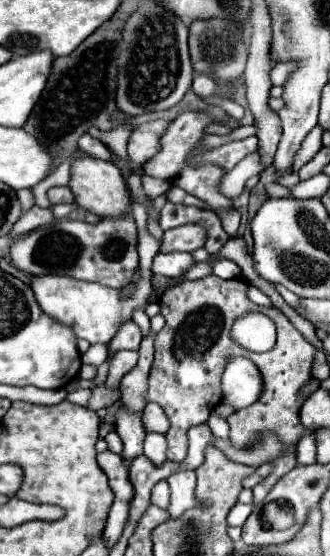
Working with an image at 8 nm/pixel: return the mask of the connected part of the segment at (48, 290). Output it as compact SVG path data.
M132 201L132 215L135 218L138 231L137 251L139 254L139 268L141 277L135 284L133 292L127 298L121 298L121 292L103 284L89 284L79 282L75 278L59 278L59 276L45 276L45 278L31 278L31 288L43 312L57 322L69 326L77 338L87 340L89 344L109 344L111 338L119 332L121 324L131 320L137 308L145 308L151 296L151 264L153 256L159 252L159 242L147 232L147 213L143 205Z

